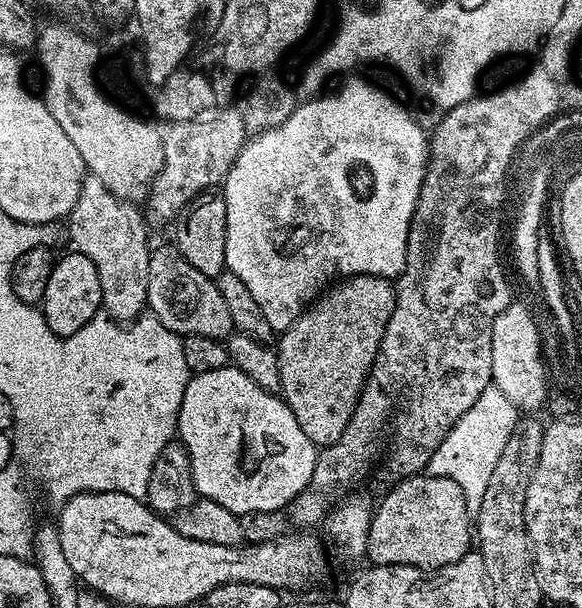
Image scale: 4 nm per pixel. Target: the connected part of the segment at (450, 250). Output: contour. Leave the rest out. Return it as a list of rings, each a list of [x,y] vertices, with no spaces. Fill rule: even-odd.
[[[528,68],[520,81],[515,81],[512,85],[507,85],[504,89],[497,90],[496,93],[487,93],[484,97],[482,95],[470,97],[468,101],[462,101],[457,107],[446,110],[440,116],[443,118],[440,119],[439,126],[433,131],[430,130],[429,148],[427,150],[427,170],[423,176],[421,191],[417,199],[417,207],[413,211],[413,219],[409,227],[407,262],[401,271],[401,275],[394,282],[395,306],[393,307],[393,315],[385,327],[385,335],[381,339],[379,353],[375,357],[375,362],[370,373],[367,374],[367,382],[363,384],[359,402],[353,411],[353,419],[349,419],[349,427],[345,427],[345,431],[341,435],[341,439],[337,439],[337,443],[326,446],[316,456],[315,466],[313,467],[313,479],[309,479],[305,491],[301,491],[301,495],[297,495],[297,499],[293,499],[285,510],[292,526],[322,526],[326,522],[327,514],[335,508],[338,502],[342,501],[344,497],[348,496],[356,488],[355,480],[370,467],[371,460],[375,457],[375,444],[378,443],[379,436],[386,431],[387,420],[390,419],[391,412],[395,409],[393,402],[383,401],[383,385],[393,396],[403,397],[403,410],[400,411],[399,418],[395,421],[395,430],[391,433],[391,454],[387,457],[387,469],[392,473],[392,478],[395,479],[414,477],[422,474],[426,470],[429,459],[433,459],[433,451],[437,451],[437,447],[441,447],[445,435],[455,426],[457,419],[461,419],[461,415],[465,415],[465,411],[469,411],[469,407],[473,407],[473,403],[477,403],[477,399],[481,399],[481,391],[492,388],[493,339],[491,338],[490,327],[497,319],[497,315],[501,315],[501,311],[505,311],[505,307],[512,304],[513,301],[511,289],[507,286],[507,277],[503,274],[503,265],[499,262],[499,208],[502,207],[503,196],[507,193],[507,185],[503,180],[508,180],[511,163],[523,141],[531,134],[537,132],[538,129],[543,128],[548,121],[560,112],[555,103],[555,101],[559,101],[559,89],[555,89],[555,81],[547,81],[549,76],[549,73],[545,70],[535,73],[532,68]]]

